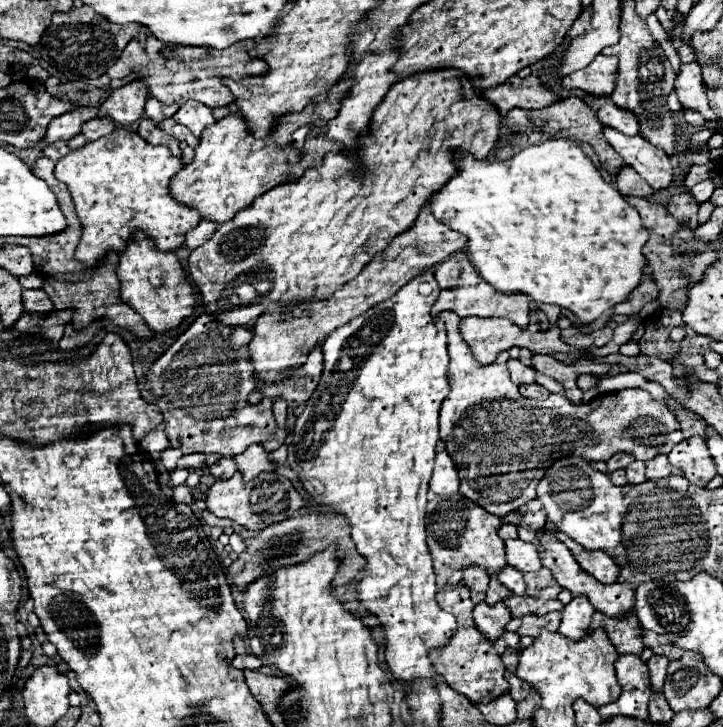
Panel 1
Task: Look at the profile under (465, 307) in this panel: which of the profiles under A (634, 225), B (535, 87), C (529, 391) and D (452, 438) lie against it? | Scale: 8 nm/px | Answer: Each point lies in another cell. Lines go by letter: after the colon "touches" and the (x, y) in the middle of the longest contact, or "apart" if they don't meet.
A: touches (515, 293)
B: apart
C: apart
D: touches (454, 312)

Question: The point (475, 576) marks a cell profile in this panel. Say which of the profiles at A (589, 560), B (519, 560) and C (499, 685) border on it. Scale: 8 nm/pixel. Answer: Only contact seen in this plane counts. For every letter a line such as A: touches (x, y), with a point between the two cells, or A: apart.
A: apart
B: apart
C: touches (469, 593)

